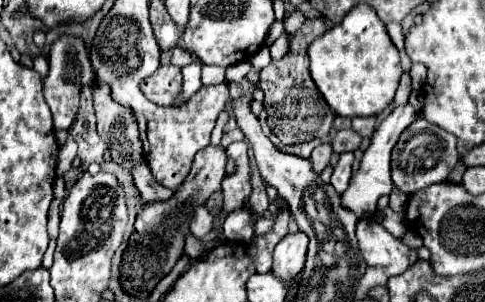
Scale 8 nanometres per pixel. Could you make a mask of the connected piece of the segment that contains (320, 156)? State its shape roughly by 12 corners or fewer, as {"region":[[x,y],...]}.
{"region":[[322,143],[312,151],[312,169],[320,173],[330,163],[332,149]]}

